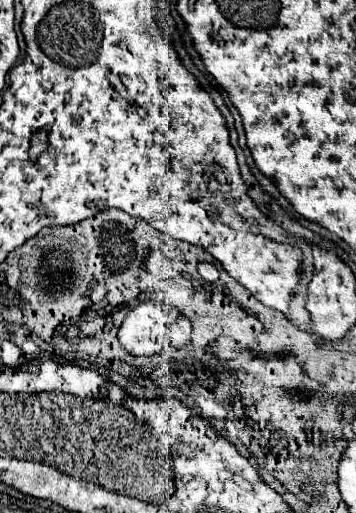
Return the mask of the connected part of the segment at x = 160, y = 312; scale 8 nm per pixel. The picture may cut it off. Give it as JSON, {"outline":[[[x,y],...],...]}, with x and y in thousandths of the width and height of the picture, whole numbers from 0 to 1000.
{"outline":[[[410,589],[376,600],[331,643],[343,678],[371,694],[433,694],[472,671],[472,639],[506,608],[455,589]]]}

